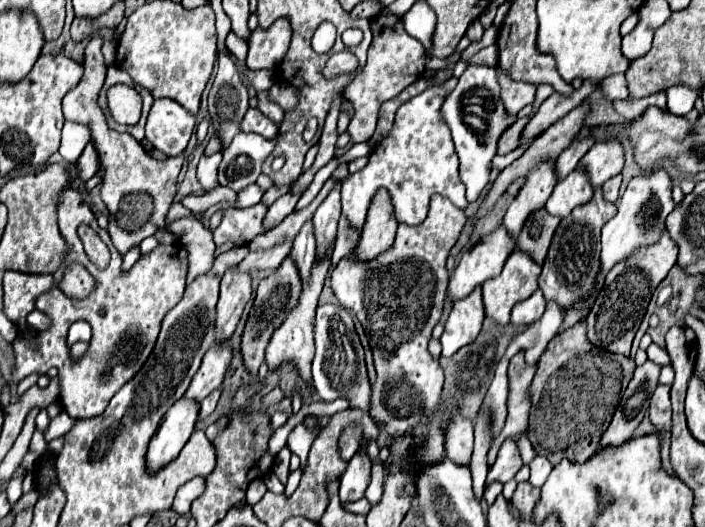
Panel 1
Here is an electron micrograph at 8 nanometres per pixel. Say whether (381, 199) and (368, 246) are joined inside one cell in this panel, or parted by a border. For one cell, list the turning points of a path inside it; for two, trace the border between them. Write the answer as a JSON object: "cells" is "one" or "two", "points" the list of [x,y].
{"cells":"one","points":[[375,223]]}

